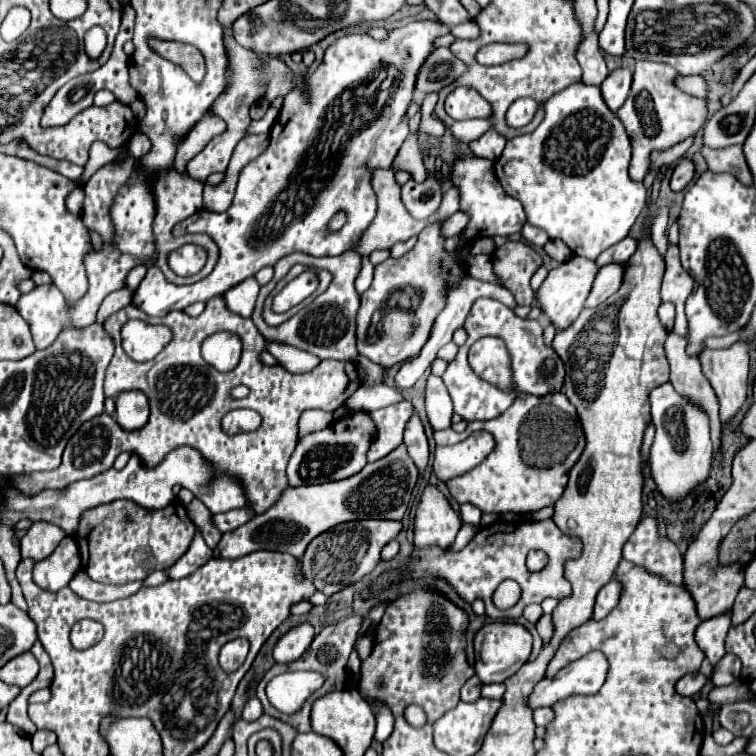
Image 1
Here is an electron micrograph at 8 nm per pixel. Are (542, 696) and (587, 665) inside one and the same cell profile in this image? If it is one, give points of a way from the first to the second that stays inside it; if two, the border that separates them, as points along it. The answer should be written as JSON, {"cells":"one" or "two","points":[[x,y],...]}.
{"cells":"one","points":[[564,685]]}

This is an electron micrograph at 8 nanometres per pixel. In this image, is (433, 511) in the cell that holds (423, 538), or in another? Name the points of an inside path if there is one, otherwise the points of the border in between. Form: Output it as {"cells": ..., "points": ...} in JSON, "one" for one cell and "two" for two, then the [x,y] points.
{"cells":"one","points":[[437,532]]}

